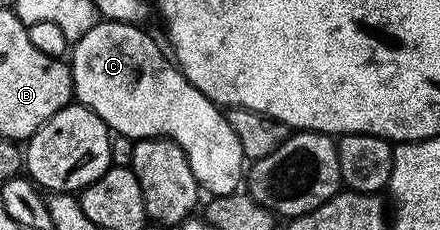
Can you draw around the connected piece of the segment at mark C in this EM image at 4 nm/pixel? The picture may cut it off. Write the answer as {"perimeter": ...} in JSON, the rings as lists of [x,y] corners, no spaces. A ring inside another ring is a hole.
{"perimeter":[[[100,19],[88,33],[84,34],[80,40],[73,44],[69,52],[69,63],[71,66],[71,81],[75,87],[74,99],[78,103],[83,104],[86,108],[92,108],[97,115],[107,123],[107,127],[112,133],[128,136],[131,140],[152,140],[155,136],[161,136],[164,140],[172,140],[177,142],[177,146],[181,146],[181,150],[185,150],[185,158],[189,158],[189,166],[193,166],[193,174],[200,182],[207,180],[223,180],[226,176],[242,177],[245,172],[245,157],[241,150],[241,142],[237,142],[237,134],[233,134],[232,128],[229,126],[226,115],[221,111],[220,105],[215,104],[206,96],[201,94],[201,90],[197,90],[197,86],[193,86],[186,80],[183,73],[170,59],[163,57],[163,52],[159,49],[159,44],[138,24],[128,24],[125,20],[109,20]]]}

